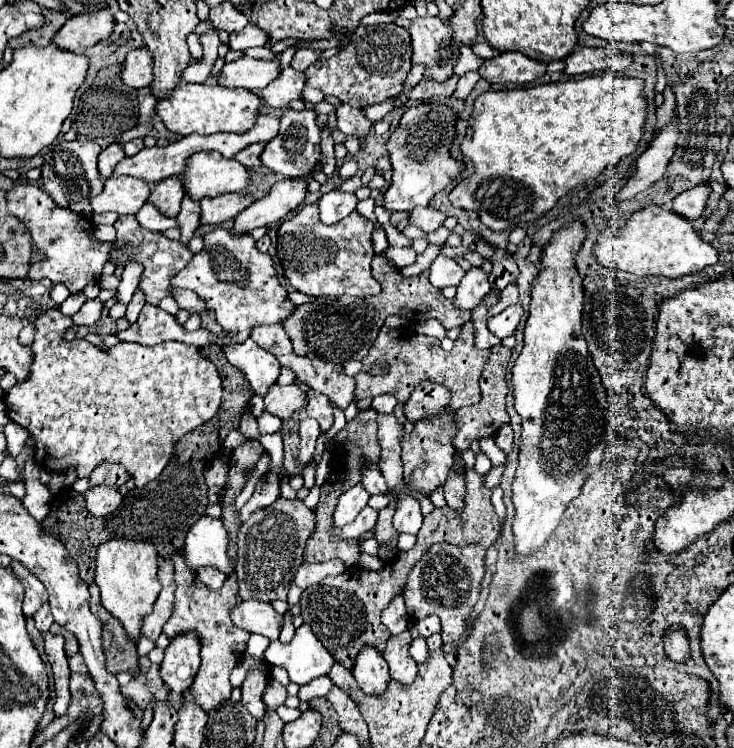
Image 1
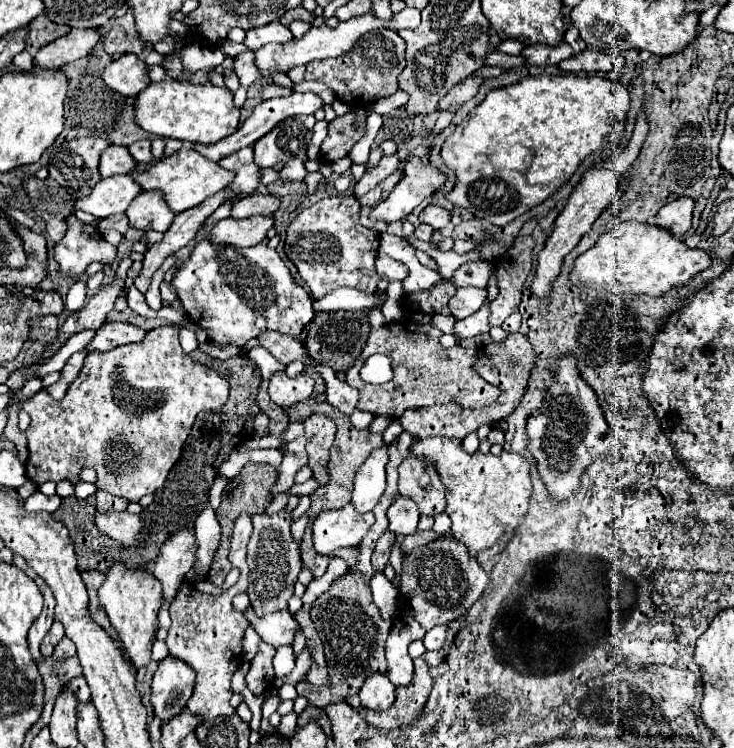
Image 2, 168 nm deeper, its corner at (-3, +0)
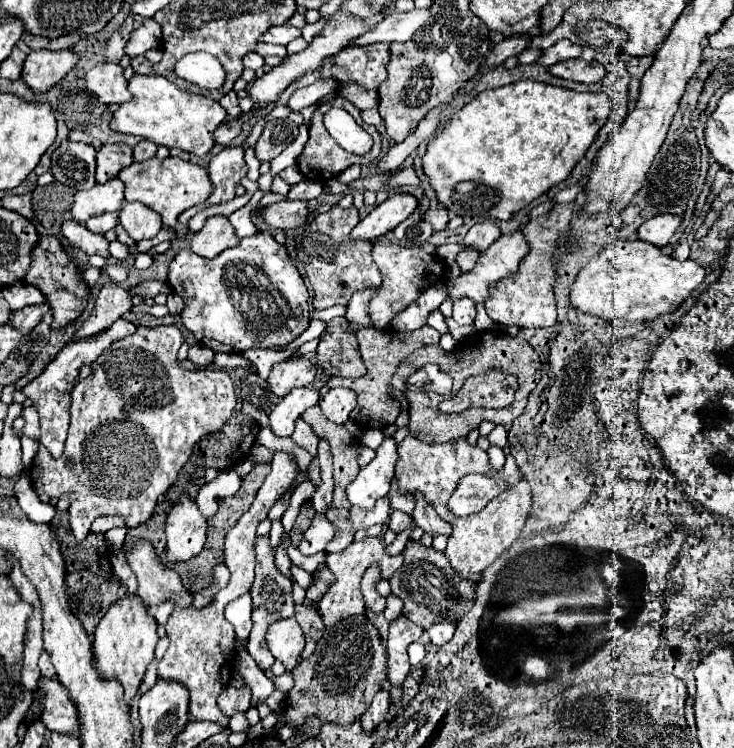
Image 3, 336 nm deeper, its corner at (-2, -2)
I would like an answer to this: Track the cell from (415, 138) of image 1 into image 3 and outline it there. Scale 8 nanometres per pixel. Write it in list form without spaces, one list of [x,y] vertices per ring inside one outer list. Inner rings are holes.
[[[396,193],[390,199],[386,199],[384,203],[376,205],[358,225],[356,229],[352,229],[352,237],[354,239],[368,239],[372,241],[374,237],[386,235],[388,231],[392,231],[396,225],[400,225],[404,219],[408,219],[414,209],[418,207],[418,199],[410,193]]]

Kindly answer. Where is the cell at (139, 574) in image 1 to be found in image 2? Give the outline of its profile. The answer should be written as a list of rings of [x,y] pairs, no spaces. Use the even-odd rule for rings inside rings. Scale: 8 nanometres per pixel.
[[[113,563],[107,571],[105,583],[99,587],[99,601],[105,609],[111,625],[117,631],[119,641],[129,663],[139,671],[151,661],[151,645],[155,641],[155,631],[159,629],[157,611],[161,607],[161,583],[151,573],[127,569],[123,563]]]

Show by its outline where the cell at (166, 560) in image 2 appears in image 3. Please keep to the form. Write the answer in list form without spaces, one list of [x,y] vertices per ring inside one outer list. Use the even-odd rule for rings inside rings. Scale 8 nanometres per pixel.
[[[182,497],[182,503],[178,503],[166,519],[166,559],[168,563],[178,563],[178,561],[188,561],[200,553],[200,549],[206,543],[206,519],[198,513],[198,507],[192,499]]]

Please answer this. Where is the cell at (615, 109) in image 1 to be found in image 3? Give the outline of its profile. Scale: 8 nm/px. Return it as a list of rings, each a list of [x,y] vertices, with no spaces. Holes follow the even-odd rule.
[[[522,79],[498,89],[482,91],[476,99],[450,115],[448,125],[434,137],[424,155],[424,173],[430,177],[436,197],[460,217],[508,221],[522,207],[562,183],[584,157],[598,129],[608,121],[614,103],[606,93],[578,93],[572,89]]]

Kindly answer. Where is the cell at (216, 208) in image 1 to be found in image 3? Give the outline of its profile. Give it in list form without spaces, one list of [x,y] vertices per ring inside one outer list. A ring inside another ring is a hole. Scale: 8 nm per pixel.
[[[278,201],[260,211],[260,217],[272,229],[294,229],[304,223],[308,215],[306,201]]]

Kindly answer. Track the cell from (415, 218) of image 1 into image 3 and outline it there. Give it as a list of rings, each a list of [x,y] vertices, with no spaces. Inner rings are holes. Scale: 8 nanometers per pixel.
[[[430,209],[430,211],[424,213],[424,221],[428,221],[434,227],[434,231],[446,229],[446,225],[448,225],[448,211],[446,209],[436,209],[436,211]]]

